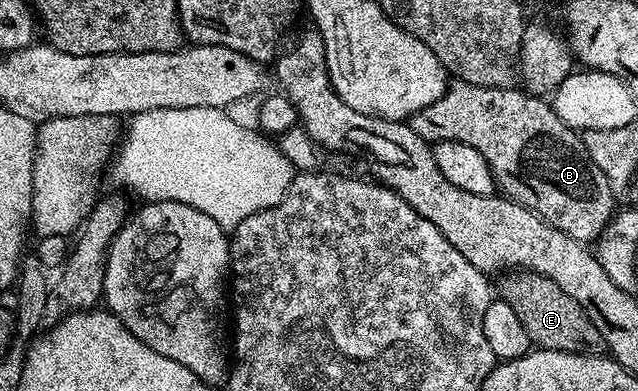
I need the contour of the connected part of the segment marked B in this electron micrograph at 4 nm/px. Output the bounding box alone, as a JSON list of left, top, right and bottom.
[408,80,616,243]

